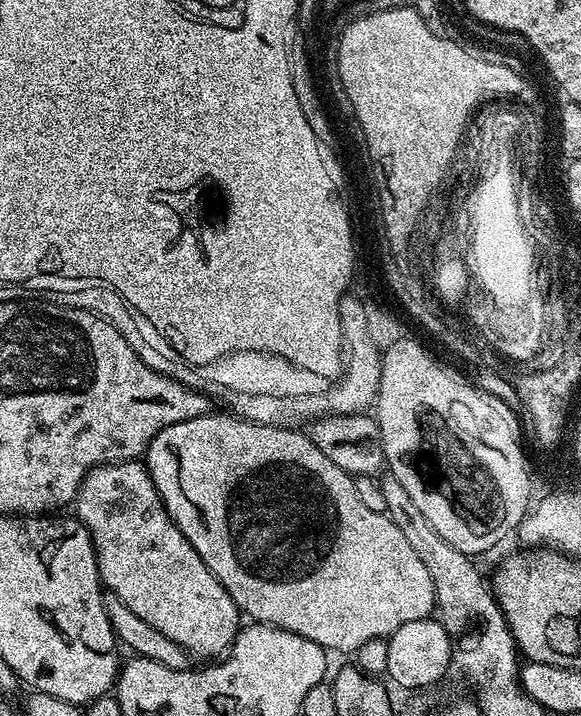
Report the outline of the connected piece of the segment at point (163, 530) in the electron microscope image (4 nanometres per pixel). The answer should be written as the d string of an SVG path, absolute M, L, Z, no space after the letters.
M121 460L92 469L76 495L75 508L75 515L84 523L92 539L100 582L107 591L122 598L122 602L126 602L126 606L130 606L138 618L150 622L154 630L162 630L166 638L174 638L178 646L188 651L189 657L220 658L227 653L242 627L242 613L222 582L218 582L206 562L198 558L198 550L186 542L186 534L182 534L182 530L170 518L152 476L143 463Z

